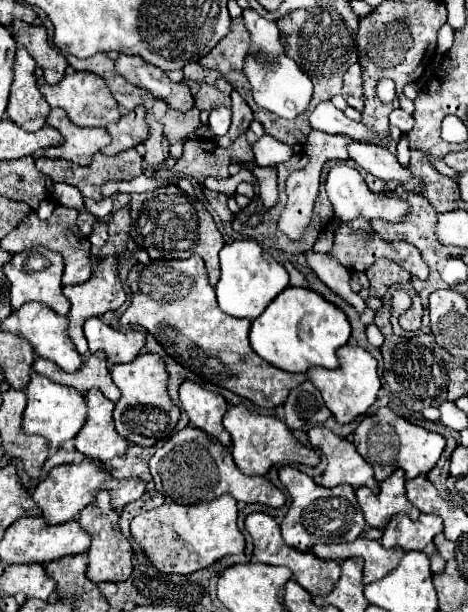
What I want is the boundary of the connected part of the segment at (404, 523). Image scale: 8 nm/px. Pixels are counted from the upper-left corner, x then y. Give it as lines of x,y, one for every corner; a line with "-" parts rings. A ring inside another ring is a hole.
396,514
384,528
382,544
384,548
402,548
404,552
418,550
424,552
432,562
432,572
440,574
446,566
444,558
438,554
432,538
442,532
442,520
436,514
420,514
414,522
406,514

